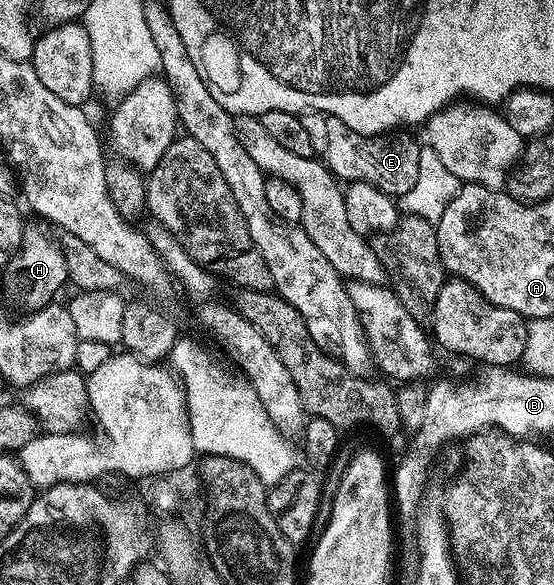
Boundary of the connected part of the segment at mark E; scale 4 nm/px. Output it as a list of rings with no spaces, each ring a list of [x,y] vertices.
[[[327,117],[327,128],[328,148],[324,162],[335,178],[347,178],[345,181],[350,184],[366,182],[391,196],[402,195],[416,184],[420,146],[406,135],[409,133],[361,134],[348,128],[348,124],[344,124],[338,118],[331,117]]]

